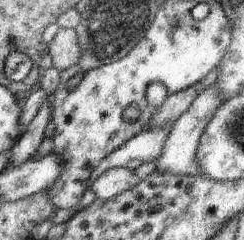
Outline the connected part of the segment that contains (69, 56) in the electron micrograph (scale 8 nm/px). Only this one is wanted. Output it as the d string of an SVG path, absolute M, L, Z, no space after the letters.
M59 29L48 45L48 55L53 60L53 68L58 72L66 71L79 64L82 51L78 36L73 29Z

